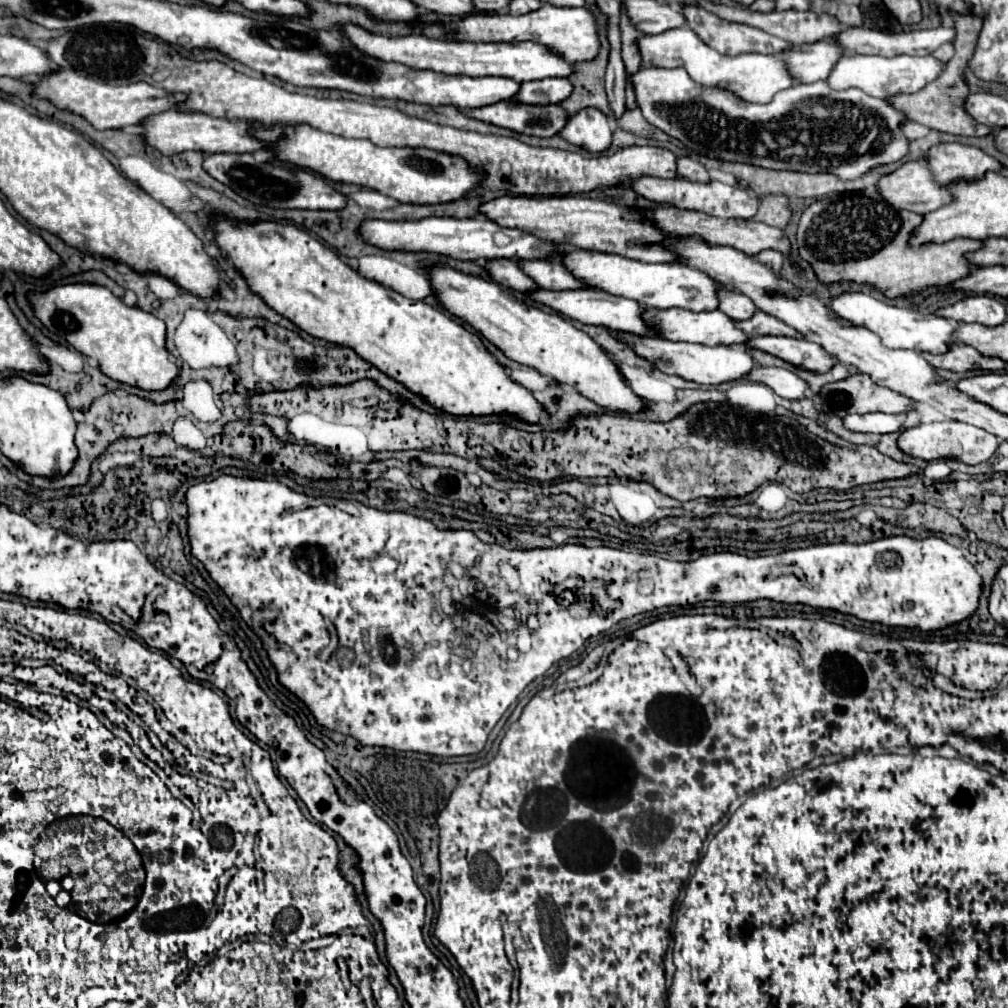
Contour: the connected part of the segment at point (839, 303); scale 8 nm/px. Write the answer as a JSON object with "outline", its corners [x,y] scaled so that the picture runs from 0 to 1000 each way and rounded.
{"outline":[[[846,290],[846,292],[834,292],[822,300],[822,304],[838,317],[858,323],[864,329],[868,329],[874,339],[882,345],[898,345],[898,347],[910,347],[910,349],[922,349],[922,351],[936,351],[945,341],[945,329],[949,325],[947,317],[932,315],[932,313],[918,313],[906,306],[890,306],[876,298],[868,298],[862,292]]]}

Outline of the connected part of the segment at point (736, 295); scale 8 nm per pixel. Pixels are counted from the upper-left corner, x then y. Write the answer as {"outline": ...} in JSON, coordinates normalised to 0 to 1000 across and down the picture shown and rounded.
{"outline":[[[717,284],[717,290],[713,290],[713,308],[721,312],[727,317],[741,317],[749,312],[749,302],[739,292]]]}

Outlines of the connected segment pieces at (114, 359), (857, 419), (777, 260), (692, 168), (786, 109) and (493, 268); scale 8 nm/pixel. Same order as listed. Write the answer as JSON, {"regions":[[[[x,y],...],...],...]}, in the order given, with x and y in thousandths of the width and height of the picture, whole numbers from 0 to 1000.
{"regions":[[[[94,282],[55,284],[45,292],[29,292],[35,313],[47,327],[66,337],[86,355],[94,355],[102,371],[140,387],[162,387],[178,375],[178,363],[164,345],[164,319],[150,310],[130,306],[106,286]]],[[[844,411],[836,415],[836,423],[844,429],[856,429],[856,431],[882,431],[894,427],[894,417],[888,411]]],[[[757,248],[757,250],[753,250],[751,258],[753,258],[755,262],[767,266],[769,270],[773,270],[773,268],[775,268],[775,262],[777,262],[779,256],[777,256],[775,250],[769,250],[769,248]]],[[[672,157],[672,171],[686,181],[705,181],[701,167],[686,157]]],[[[636,67],[634,71],[626,73],[626,83],[628,83],[628,91],[630,91],[630,97],[632,97],[632,105],[636,107],[640,119],[652,127],[656,127],[658,131],[662,131],[664,135],[672,137],[674,141],[678,141],[686,151],[691,151],[691,153],[697,153],[697,155],[703,155],[703,157],[715,157],[715,159],[725,159],[725,161],[739,161],[739,163],[747,163],[747,165],[757,165],[757,167],[767,167],[767,169],[793,169],[793,171],[824,171],[824,173],[830,173],[832,177],[836,179],[846,179],[846,177],[852,177],[856,175],[862,167],[866,167],[868,163],[882,163],[882,161],[888,161],[888,159],[894,159],[898,153],[900,153],[900,143],[902,139],[894,133],[894,121],[898,119],[894,111],[890,111],[882,101],[878,99],[872,99],[872,97],[866,97],[866,95],[860,95],[858,91],[852,91],[850,87],[842,87],[842,89],[826,89],[822,87],[822,83],[818,79],[813,79],[813,81],[807,81],[807,83],[789,83],[777,91],[771,91],[767,95],[765,101],[761,103],[745,103],[745,101],[739,101],[739,99],[733,99],[729,97],[725,91],[721,89],[715,89],[715,87],[709,87],[709,85],[695,85],[691,81],[688,81],[684,77],[684,73],[678,69],[678,67],[668,67],[668,69],[660,69],[660,67]]],[[[485,258],[481,262],[481,268],[485,270],[487,278],[501,286],[509,286],[513,290],[527,290],[535,286],[525,274],[517,270],[517,266],[509,258]]]]}

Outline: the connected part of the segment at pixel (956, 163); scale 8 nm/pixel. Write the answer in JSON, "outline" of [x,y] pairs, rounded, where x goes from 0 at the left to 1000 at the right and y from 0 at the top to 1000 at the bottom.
{"outline":[[[930,143],[918,155],[928,181],[941,183],[949,177],[973,177],[979,169],[993,169],[993,163],[967,145],[957,143]]]}

